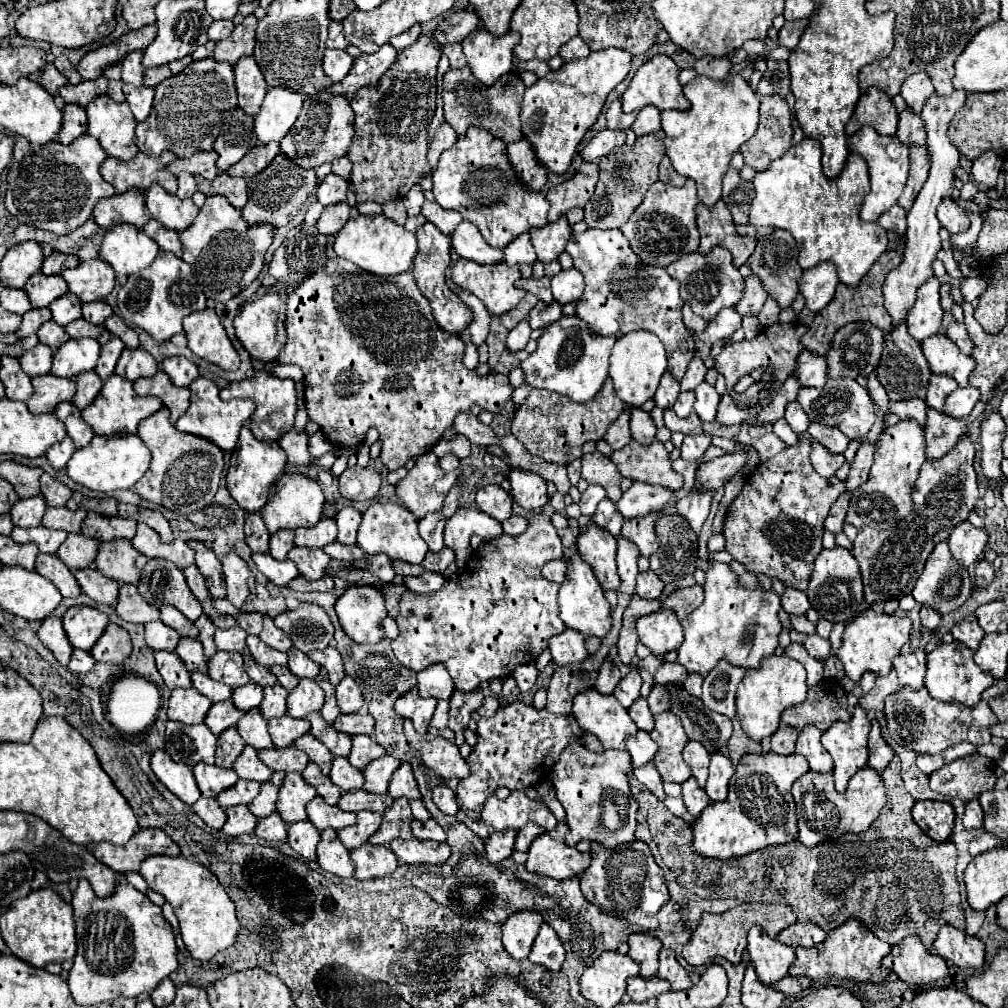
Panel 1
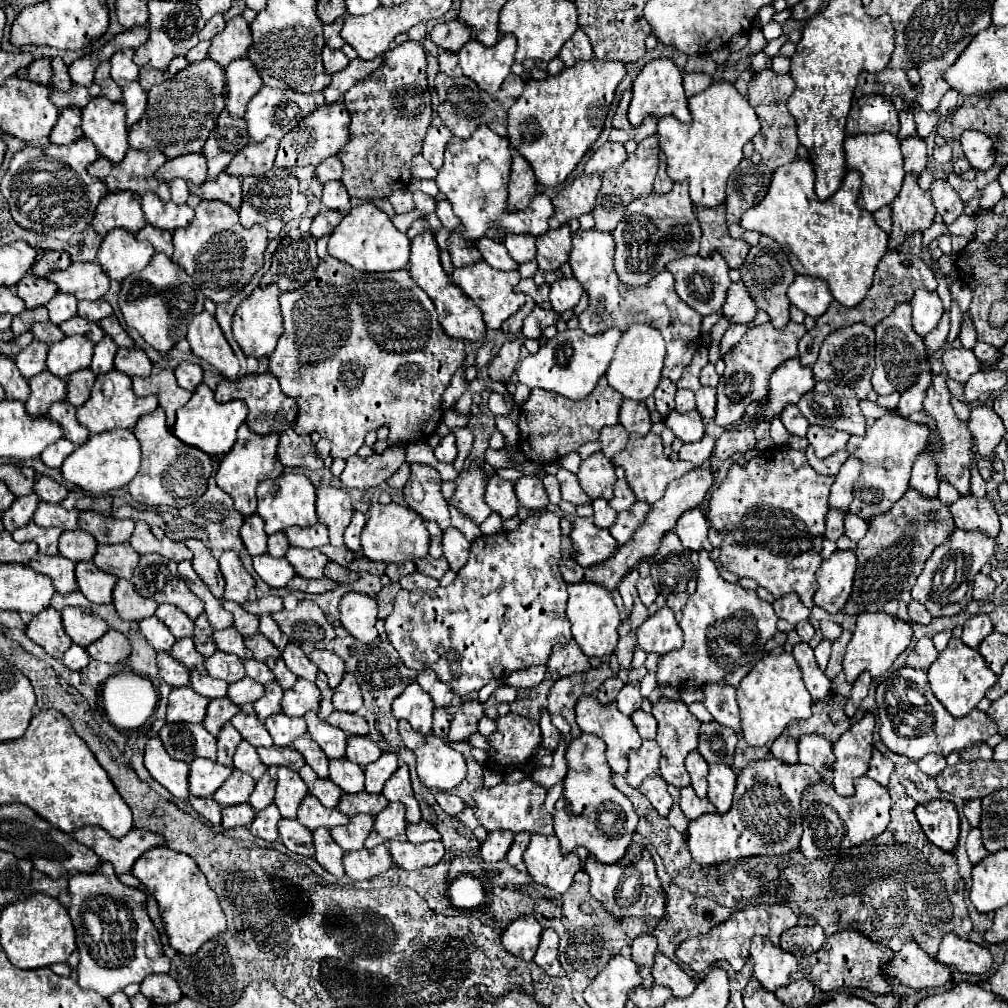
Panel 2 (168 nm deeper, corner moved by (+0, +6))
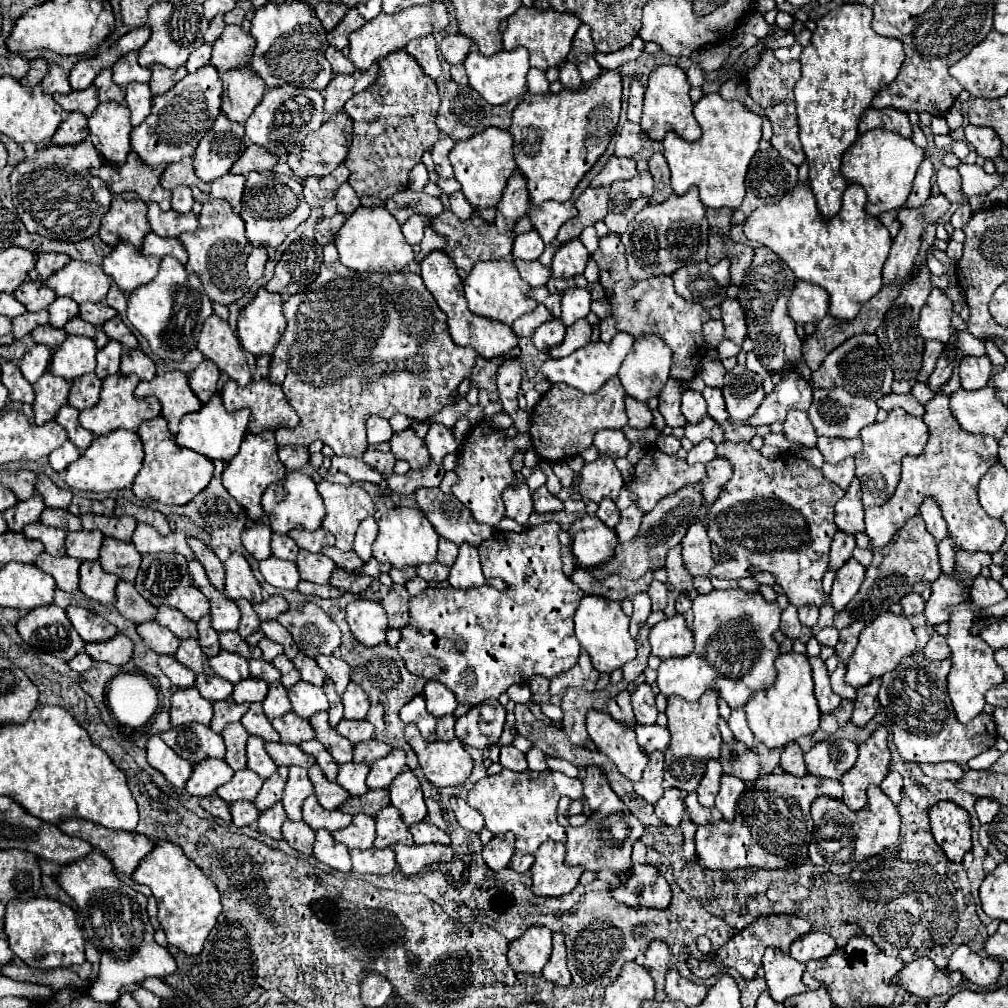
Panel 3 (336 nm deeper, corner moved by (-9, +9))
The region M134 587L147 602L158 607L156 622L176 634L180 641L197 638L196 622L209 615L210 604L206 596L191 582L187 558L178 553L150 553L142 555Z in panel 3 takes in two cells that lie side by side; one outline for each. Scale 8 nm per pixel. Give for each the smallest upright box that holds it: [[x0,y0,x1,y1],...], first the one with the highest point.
[[134,552,211,623],[156,605,197,641]]

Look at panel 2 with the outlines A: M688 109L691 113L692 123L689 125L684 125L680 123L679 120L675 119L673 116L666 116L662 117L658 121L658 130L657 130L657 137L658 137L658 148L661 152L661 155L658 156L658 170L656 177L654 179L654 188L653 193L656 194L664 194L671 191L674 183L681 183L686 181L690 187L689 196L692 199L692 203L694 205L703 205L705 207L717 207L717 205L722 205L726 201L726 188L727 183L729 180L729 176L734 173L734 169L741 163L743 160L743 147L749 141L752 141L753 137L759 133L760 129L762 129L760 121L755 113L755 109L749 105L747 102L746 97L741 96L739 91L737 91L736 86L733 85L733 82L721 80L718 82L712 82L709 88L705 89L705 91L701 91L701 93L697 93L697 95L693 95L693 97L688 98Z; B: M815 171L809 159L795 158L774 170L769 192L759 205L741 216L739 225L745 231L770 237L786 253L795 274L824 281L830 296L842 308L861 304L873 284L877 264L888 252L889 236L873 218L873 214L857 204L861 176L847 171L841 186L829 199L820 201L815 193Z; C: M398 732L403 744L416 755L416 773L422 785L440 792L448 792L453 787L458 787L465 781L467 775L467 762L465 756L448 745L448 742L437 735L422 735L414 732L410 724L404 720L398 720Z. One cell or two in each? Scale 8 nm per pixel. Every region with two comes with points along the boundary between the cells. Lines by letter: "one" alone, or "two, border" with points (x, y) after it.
A: two, border (661, 155), (665, 158), (665, 172), (673, 183)
B: one
C: one

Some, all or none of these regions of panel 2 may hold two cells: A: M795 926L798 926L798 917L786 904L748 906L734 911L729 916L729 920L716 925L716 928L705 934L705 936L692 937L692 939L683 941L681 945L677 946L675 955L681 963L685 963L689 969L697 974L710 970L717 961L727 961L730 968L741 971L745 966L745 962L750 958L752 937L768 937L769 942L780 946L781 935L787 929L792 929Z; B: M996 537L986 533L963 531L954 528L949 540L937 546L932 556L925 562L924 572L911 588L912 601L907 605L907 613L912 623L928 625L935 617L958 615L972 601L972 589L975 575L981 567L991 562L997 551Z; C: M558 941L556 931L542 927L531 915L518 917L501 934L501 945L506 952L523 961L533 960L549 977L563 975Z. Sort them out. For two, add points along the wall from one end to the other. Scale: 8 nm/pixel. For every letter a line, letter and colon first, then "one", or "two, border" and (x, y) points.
A: one
B: two, border (913, 600), (920, 602), (934, 617)
C: two, border (544, 928), (538, 944), (533, 959)

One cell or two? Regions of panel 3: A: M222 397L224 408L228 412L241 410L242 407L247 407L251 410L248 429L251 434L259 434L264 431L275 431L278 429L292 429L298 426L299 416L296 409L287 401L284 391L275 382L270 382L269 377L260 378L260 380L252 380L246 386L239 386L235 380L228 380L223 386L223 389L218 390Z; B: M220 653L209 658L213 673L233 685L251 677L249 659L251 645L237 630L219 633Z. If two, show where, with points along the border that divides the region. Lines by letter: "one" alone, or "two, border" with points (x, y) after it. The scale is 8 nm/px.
A: one
B: two, border (221, 649), (237, 653), (248, 659)

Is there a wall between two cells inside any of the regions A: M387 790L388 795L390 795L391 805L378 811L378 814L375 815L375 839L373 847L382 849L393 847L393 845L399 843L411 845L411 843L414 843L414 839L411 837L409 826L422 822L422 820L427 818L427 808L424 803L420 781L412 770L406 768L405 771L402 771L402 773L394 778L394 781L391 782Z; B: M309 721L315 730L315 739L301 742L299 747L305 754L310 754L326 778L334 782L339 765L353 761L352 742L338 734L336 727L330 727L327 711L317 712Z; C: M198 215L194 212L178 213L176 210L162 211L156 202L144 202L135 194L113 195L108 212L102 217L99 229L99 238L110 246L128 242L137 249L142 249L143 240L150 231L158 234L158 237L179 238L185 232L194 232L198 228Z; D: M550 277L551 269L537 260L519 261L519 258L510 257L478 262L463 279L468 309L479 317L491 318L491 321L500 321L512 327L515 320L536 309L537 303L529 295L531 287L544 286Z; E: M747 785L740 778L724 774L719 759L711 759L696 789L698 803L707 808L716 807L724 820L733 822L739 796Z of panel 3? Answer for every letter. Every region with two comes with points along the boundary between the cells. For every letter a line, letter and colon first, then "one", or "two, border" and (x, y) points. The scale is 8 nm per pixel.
A: two, border (391, 805), (398, 811), (401, 819), (408, 826)
B: two, border (314, 739), (317, 739), (339, 764)
C: two, border (147, 203), (146, 217), (151, 230)
D: two, border (510, 258), (519, 275), (531, 286)
E: two, border (723, 773), (719, 777), (719, 789), (714, 799), (715, 806)

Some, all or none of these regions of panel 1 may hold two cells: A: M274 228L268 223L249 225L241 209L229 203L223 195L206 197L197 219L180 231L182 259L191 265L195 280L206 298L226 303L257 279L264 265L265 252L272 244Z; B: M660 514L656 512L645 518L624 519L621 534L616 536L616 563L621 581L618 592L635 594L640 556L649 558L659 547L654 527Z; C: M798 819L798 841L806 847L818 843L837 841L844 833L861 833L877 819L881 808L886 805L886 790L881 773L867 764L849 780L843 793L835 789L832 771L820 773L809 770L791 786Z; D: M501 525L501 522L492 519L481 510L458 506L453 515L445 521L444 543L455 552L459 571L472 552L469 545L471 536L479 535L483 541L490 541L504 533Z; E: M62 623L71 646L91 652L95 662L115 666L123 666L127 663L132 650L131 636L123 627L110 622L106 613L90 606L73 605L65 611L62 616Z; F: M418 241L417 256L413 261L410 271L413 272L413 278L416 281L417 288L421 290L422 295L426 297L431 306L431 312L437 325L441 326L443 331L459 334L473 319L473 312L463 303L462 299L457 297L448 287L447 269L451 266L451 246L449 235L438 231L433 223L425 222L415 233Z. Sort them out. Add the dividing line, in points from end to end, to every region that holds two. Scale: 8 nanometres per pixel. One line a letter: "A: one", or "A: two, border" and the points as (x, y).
A: one
B: two, border (621, 534), (634, 544), (640, 555)
C: one
D: one
E: two, border (109, 621), (90, 648), (90, 651)
F: one

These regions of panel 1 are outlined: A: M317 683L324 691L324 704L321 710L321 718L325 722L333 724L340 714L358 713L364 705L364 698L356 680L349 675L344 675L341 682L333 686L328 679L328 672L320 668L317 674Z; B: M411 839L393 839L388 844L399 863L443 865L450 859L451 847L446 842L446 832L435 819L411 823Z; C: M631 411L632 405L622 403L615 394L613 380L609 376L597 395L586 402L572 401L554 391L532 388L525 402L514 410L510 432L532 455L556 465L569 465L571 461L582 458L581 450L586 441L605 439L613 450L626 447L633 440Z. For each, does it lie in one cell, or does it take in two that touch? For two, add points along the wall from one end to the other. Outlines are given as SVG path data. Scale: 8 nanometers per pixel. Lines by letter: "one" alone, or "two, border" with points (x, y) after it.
A: two, border (336, 686), (335, 700), (341, 713)
B: two, border (413, 837), (429, 839), (445, 841)
C: two, border (626, 405), (618, 417), (606, 429), (603, 435), (604, 438)

